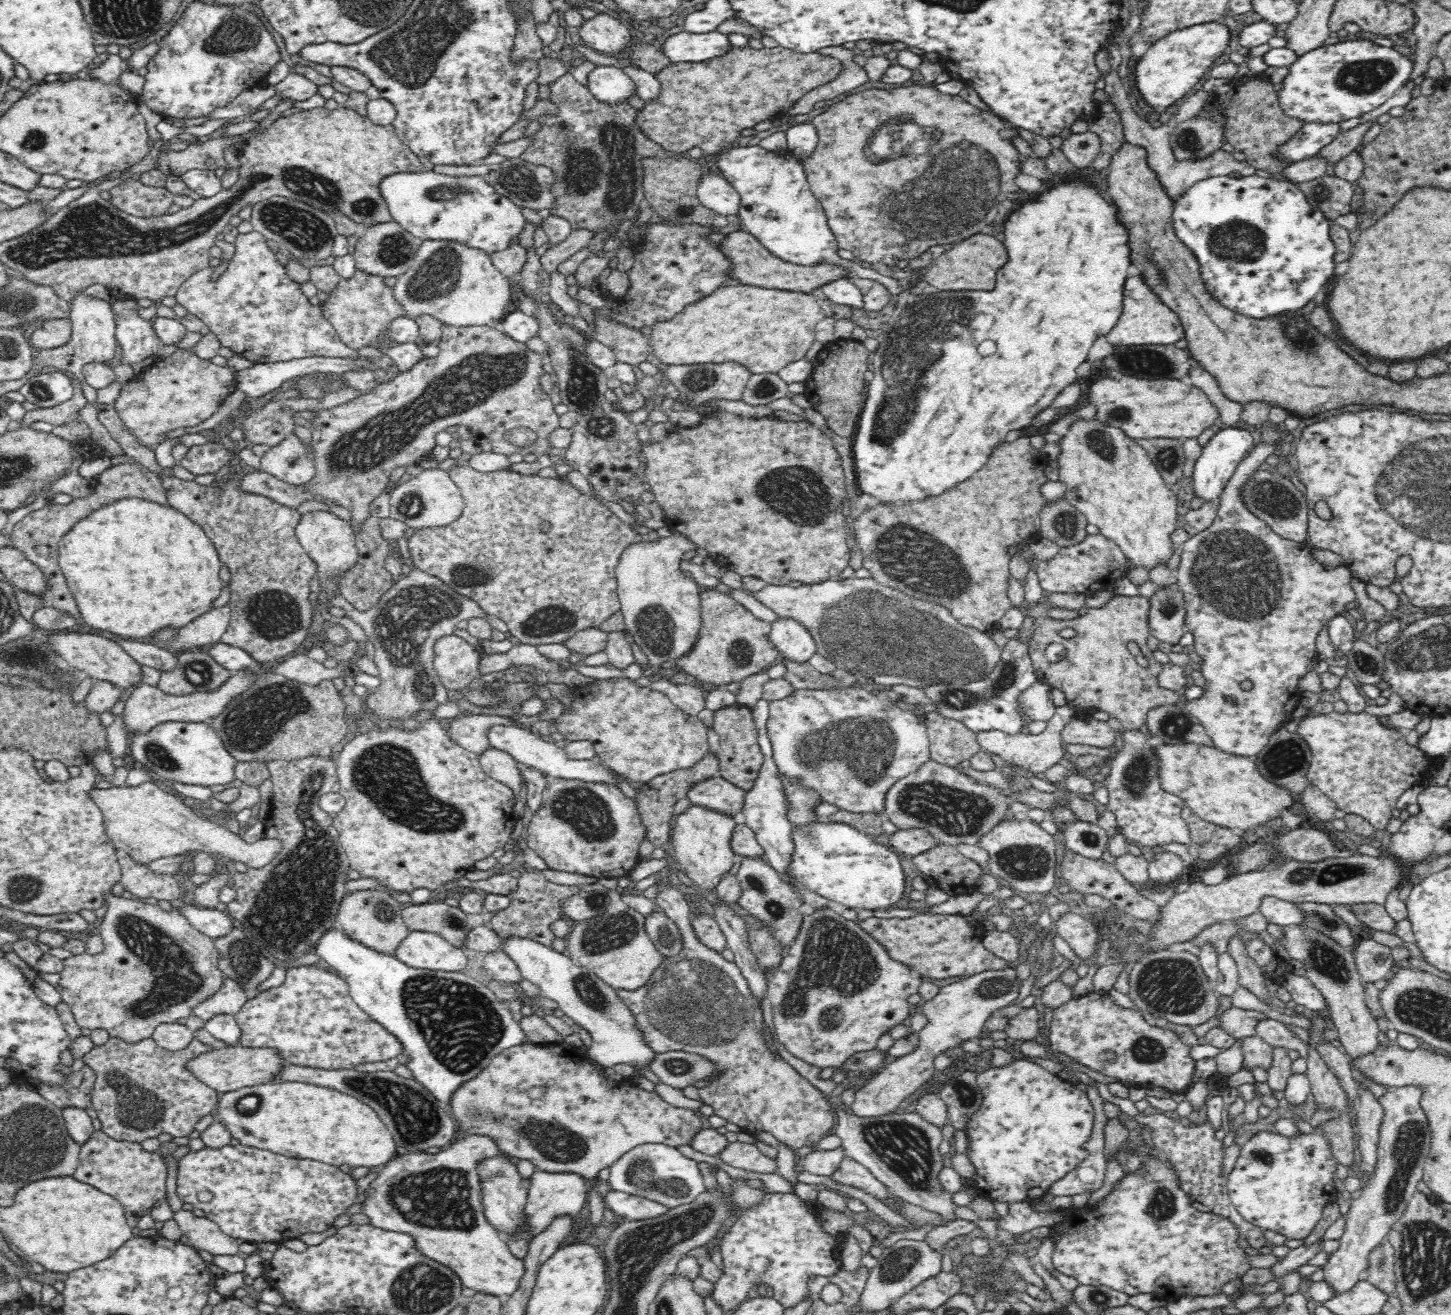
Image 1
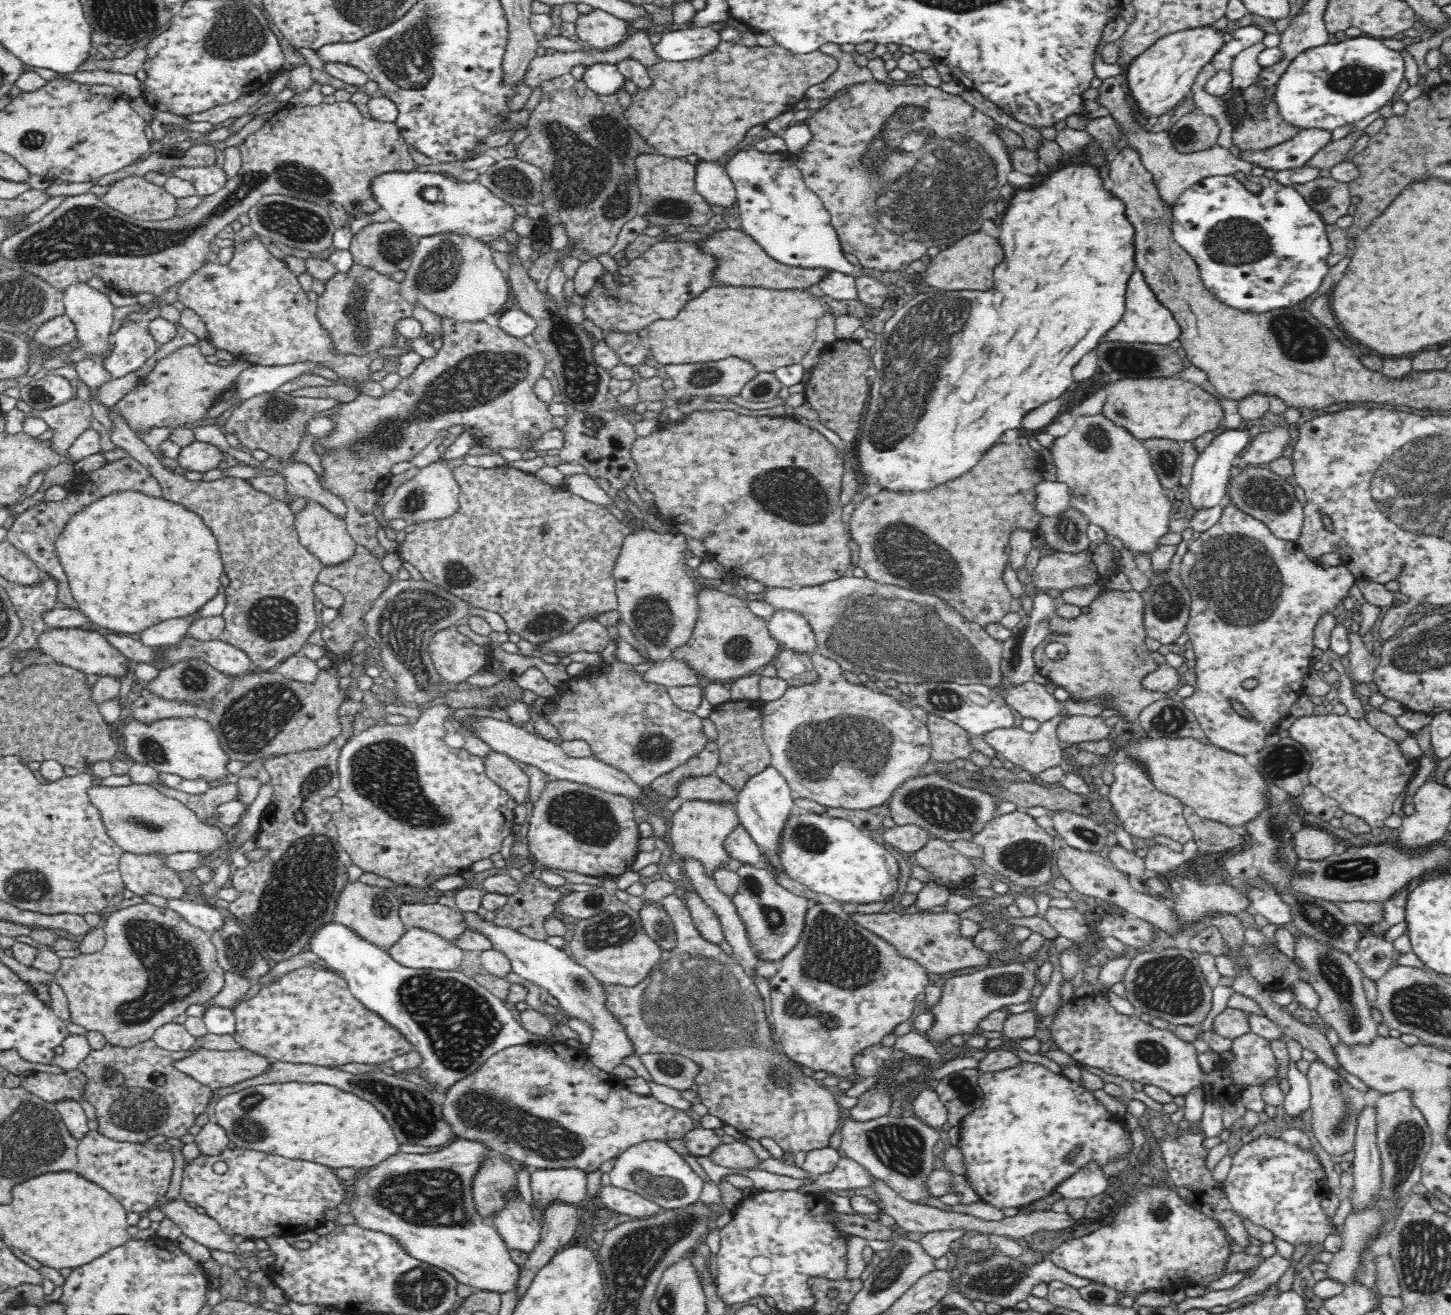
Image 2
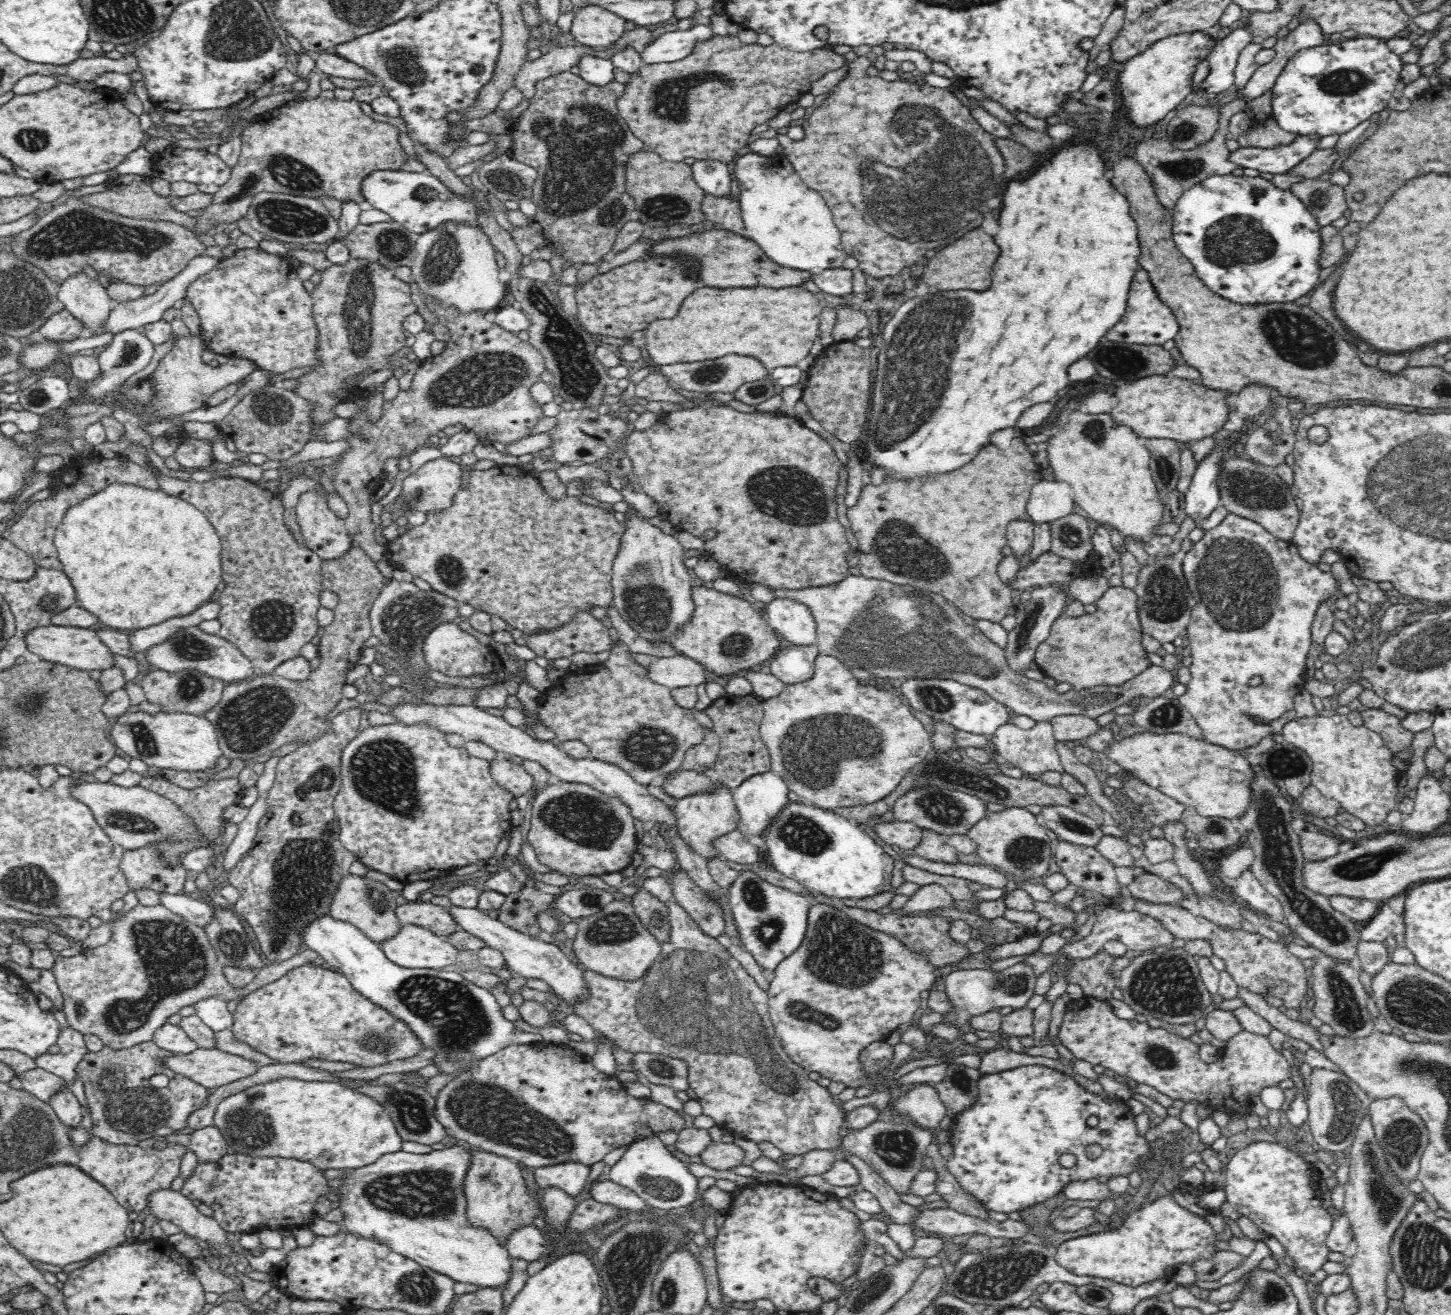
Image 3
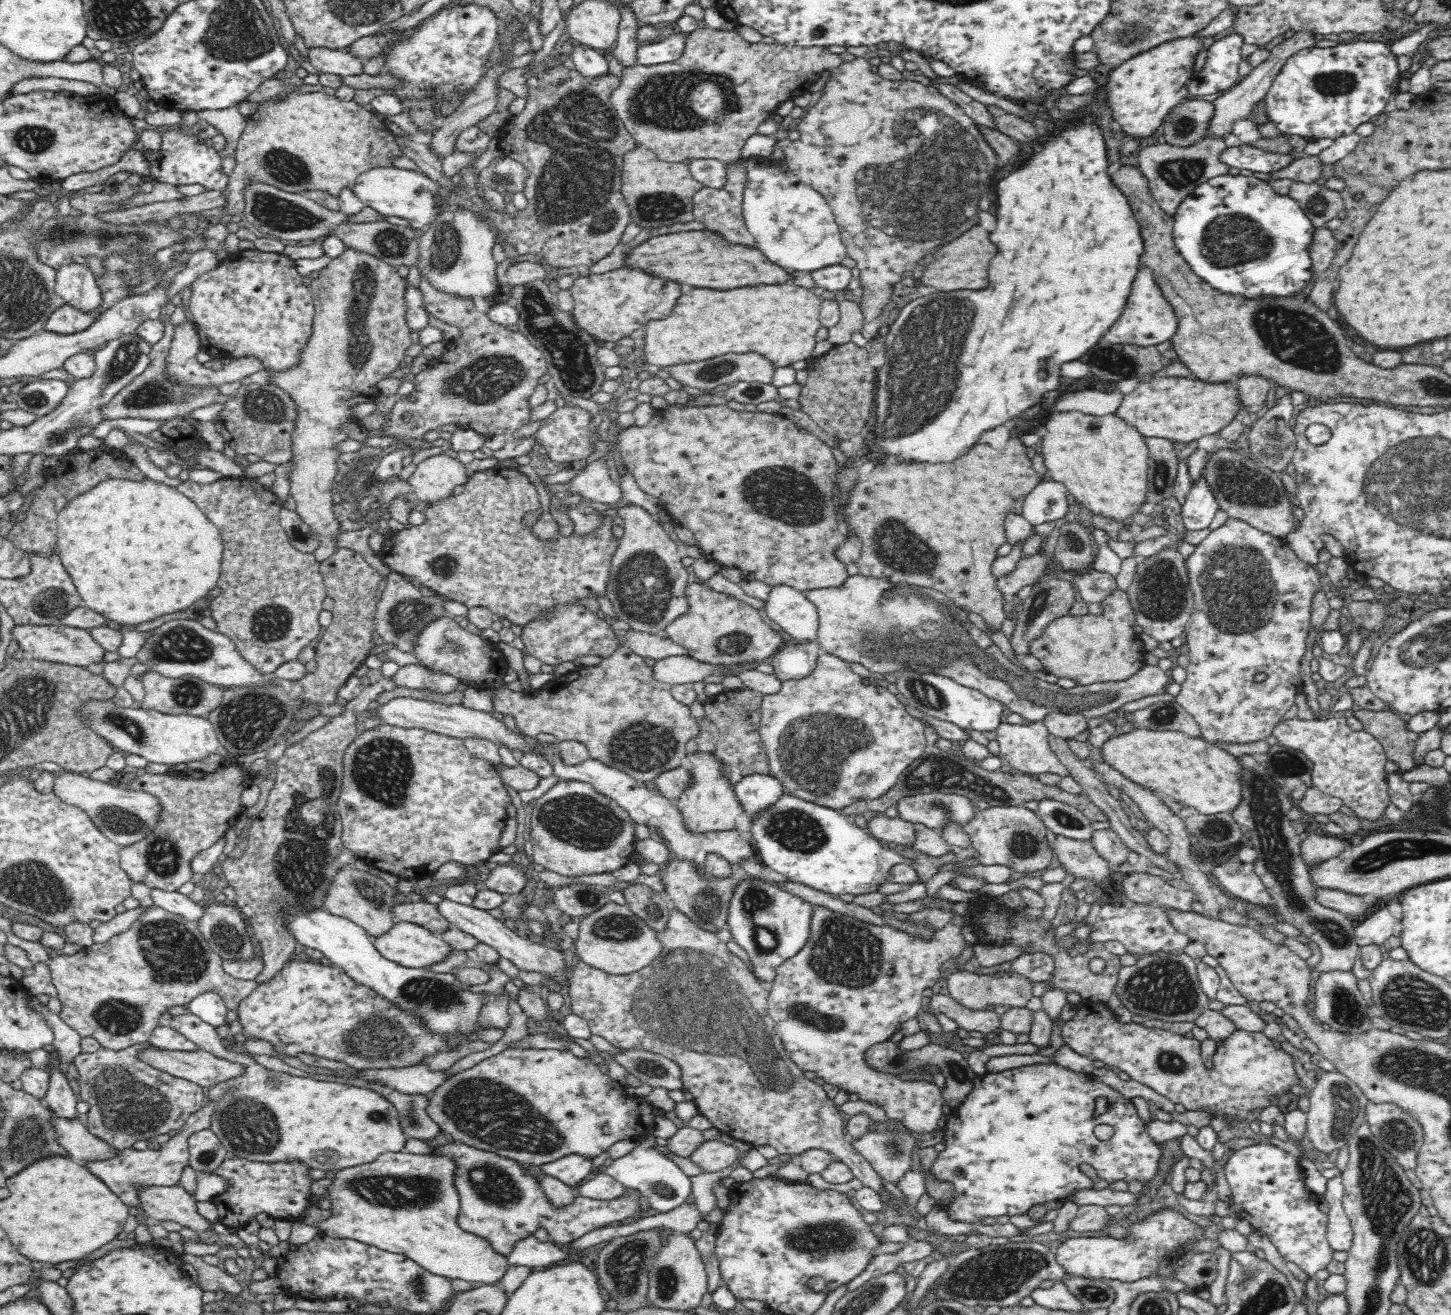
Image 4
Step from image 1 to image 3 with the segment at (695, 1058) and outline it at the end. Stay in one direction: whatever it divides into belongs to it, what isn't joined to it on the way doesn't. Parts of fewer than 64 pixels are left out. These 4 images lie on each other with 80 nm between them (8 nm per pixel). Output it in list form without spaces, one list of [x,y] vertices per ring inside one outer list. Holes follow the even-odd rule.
[[[634,1052],[630,1060],[633,1071],[652,1084],[668,1086],[675,1091],[688,1088],[686,1062],[660,1053]]]

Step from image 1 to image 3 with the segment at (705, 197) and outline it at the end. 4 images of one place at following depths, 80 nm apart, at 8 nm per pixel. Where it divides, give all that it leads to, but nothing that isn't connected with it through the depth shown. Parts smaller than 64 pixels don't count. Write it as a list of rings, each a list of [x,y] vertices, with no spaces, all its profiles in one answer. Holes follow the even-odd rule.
[[[695,160],[691,166],[694,181],[707,194],[724,196],[730,194],[730,172],[728,166],[718,160]]]

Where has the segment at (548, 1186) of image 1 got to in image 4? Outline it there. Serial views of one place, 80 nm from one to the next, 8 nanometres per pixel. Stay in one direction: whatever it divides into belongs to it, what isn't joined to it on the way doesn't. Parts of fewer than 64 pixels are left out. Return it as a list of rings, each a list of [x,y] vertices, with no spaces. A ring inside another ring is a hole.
[[[568,1154],[541,1167],[542,1173],[556,1177],[570,1187],[578,1187],[594,1170],[592,1160],[581,1154]]]

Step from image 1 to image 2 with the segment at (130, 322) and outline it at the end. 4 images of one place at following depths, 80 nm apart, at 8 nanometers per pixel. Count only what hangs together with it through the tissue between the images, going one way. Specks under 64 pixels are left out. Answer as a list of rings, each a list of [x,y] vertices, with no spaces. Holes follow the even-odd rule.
[[[128,323],[121,326],[111,349],[100,359],[104,369],[109,372],[106,382],[122,378],[144,366],[159,346],[148,333],[146,324]]]

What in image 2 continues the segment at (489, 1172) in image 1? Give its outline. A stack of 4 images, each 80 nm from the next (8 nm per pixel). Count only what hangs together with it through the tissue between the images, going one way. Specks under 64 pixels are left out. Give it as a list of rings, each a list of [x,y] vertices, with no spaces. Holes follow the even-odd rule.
[[[518,1197],[515,1201],[508,1201],[505,1207],[495,1214],[491,1223],[499,1232],[510,1252],[524,1252],[526,1256],[536,1250],[538,1242],[542,1240],[541,1223],[532,1217],[530,1207]]]

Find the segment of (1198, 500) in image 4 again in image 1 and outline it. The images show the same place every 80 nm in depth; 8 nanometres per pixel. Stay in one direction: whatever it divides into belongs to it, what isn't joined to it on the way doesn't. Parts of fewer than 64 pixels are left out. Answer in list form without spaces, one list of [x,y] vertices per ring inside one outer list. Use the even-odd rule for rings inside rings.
[[[1236,427],[1223,428],[1218,434],[1215,434],[1208,441],[1208,444],[1202,447],[1201,454],[1195,462],[1193,473],[1191,474],[1194,496],[1201,498],[1204,503],[1218,502],[1219,496],[1236,470],[1236,466],[1252,450],[1256,441],[1249,432]]]

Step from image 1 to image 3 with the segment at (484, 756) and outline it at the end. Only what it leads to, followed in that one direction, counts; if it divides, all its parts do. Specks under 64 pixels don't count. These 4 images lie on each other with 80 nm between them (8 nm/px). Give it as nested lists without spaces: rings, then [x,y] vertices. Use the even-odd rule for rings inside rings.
[[[495,755],[490,768],[490,775],[502,788],[509,790],[515,797],[522,796],[533,789],[534,777],[522,766],[505,760],[502,755]]]

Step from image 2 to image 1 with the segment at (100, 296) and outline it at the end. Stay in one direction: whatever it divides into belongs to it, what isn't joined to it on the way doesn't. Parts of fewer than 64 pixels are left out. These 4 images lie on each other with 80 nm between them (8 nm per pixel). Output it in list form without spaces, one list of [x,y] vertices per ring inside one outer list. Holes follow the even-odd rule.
[[[81,291],[73,297],[72,301],[68,301],[68,305],[70,305],[68,316],[71,320],[71,339],[62,347],[42,349],[33,360],[33,370],[36,372],[44,366],[54,366],[60,370],[73,372],[80,380],[78,384],[81,387],[84,402],[89,403],[95,412],[100,404],[97,401],[97,391],[86,384],[86,380],[82,376],[82,366],[92,361],[110,364],[118,357],[119,346],[116,337],[117,321],[113,312],[114,303],[88,296],[84,294],[84,291]]]

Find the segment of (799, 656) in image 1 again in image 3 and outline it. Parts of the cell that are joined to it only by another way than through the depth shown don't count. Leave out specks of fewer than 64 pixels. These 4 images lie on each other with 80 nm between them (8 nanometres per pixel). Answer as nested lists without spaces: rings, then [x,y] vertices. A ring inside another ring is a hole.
[[[776,591],[774,598],[766,603],[767,624],[779,638],[792,642],[794,647],[808,647],[817,643],[817,625],[811,608]]]

